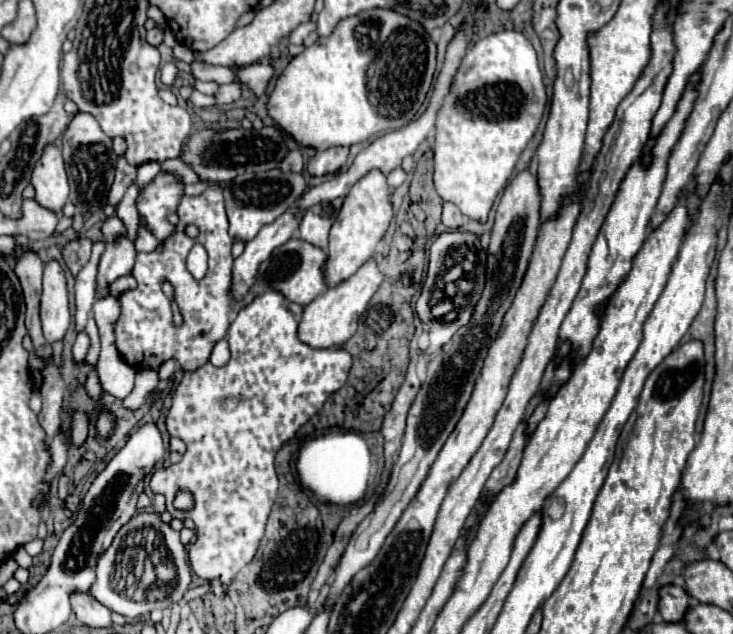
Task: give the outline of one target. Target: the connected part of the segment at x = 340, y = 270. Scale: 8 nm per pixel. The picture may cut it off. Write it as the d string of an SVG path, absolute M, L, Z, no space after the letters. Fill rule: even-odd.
M369 171L359 183L351 187L347 193L341 213L337 221L331 227L329 233L329 259L325 265L325 275L329 285L337 285L345 279L349 279L367 259L373 257L375 245L385 235L389 223L393 219L393 207L391 207L391 187L387 185L387 175L383 171Z

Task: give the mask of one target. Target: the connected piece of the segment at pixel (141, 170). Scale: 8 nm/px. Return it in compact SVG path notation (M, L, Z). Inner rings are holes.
M147 162L140 165L137 169L137 179L139 189L143 189L145 185L148 185L156 177L160 171L160 164L158 162Z

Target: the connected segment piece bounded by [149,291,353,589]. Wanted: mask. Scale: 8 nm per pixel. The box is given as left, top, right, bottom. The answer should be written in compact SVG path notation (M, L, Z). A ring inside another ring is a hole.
M265 291L257 297L253 297L253 301L249 305L245 305L237 317L231 321L229 325L229 331L227 331L227 341L229 341L229 349L231 349L231 359L227 365L223 367L213 367L211 363L205 363L203 367L195 369L195 371L185 371L179 387L175 389L175 395L173 395L173 405L169 409L169 415L167 415L167 431L169 435L175 435L179 439L183 439L183 443L187 445L187 451L183 453L181 461L177 465L171 465L171 467L163 467L163 469L157 469L153 475L151 475L151 481L149 481L149 489L153 493L161 493L165 495L167 499L167 511L171 513L171 517L177 517L177 519L193 519L195 521L195 529L199 531L197 535L197 541L195 545L189 549L189 567L191 571L205 579L205 581L219 581L225 589L231 585L233 577L239 573L239 569L243 569L247 563L251 563L251 559L255 557L257 549L259 549L259 543L263 539L263 533L265 533L265 525L267 525L267 519L277 503L277 497L279 497L279 477L277 477L277 471L275 471L275 455L277 451L283 447L283 443L287 443L289 439L295 437L295 433L299 431L301 425L305 425L315 413L321 411L323 403L329 399L331 393L339 391L345 383L347 383L347 377L349 377L349 369L351 369L351 355L343 349L343 347L327 347L327 349L315 349L315 347L309 347L307 343L303 343L297 335L297 327L299 327L299 321L297 317L289 311L289 307L285 305L285 297L279 293L279 291ZM177 491L189 491L193 493L193 499L195 499L195 507L191 511L177 511L173 509L173 497Z

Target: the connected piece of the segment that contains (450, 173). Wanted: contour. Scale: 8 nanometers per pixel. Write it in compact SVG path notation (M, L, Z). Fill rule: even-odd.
M501 31L471 45L435 123L435 189L443 201L455 203L465 217L485 223L495 197L505 189L521 153L533 139L545 103L537 53L523 33Z

